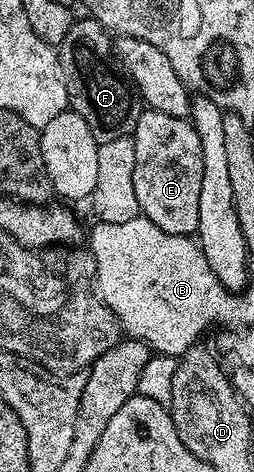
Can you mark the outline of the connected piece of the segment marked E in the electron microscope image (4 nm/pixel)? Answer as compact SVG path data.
M142 110L133 130L134 193L140 214L172 235L192 236L199 225L199 191L203 180L203 150L189 119Z

